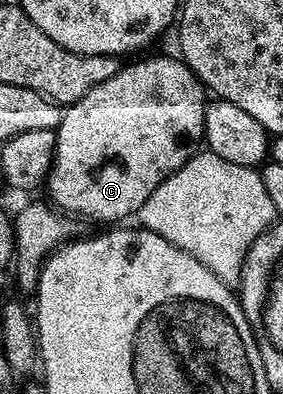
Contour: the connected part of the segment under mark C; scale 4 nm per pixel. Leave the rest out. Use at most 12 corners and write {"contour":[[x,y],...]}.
{"contour":[[180,57],[122,65],[64,111],[50,199],[109,224],[205,136]]}

